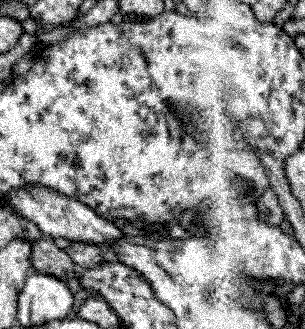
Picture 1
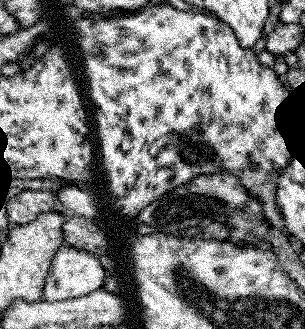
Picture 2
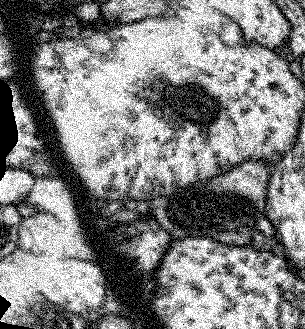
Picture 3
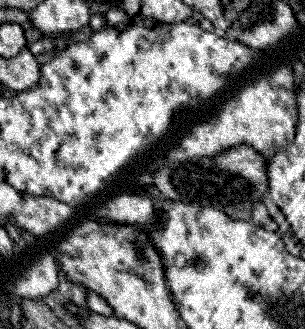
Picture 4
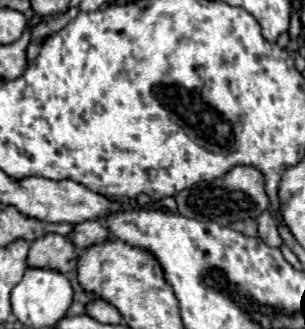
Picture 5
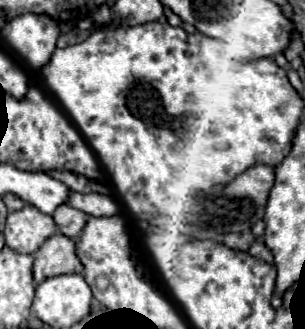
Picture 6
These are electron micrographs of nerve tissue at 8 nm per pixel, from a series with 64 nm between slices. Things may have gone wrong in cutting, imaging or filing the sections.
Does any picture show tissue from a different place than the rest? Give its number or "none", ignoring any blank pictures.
none

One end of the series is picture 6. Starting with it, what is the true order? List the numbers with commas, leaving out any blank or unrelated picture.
6, 3, 4, 5, 1, 2

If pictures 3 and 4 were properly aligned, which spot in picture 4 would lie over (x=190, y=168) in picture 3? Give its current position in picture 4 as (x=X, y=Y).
(x=194, y=145)

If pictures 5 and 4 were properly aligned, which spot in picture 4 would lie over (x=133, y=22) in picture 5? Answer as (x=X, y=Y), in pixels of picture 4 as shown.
(x=159, y=48)

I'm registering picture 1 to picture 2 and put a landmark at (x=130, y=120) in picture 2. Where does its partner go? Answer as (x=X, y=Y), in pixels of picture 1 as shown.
(x=148, y=119)

